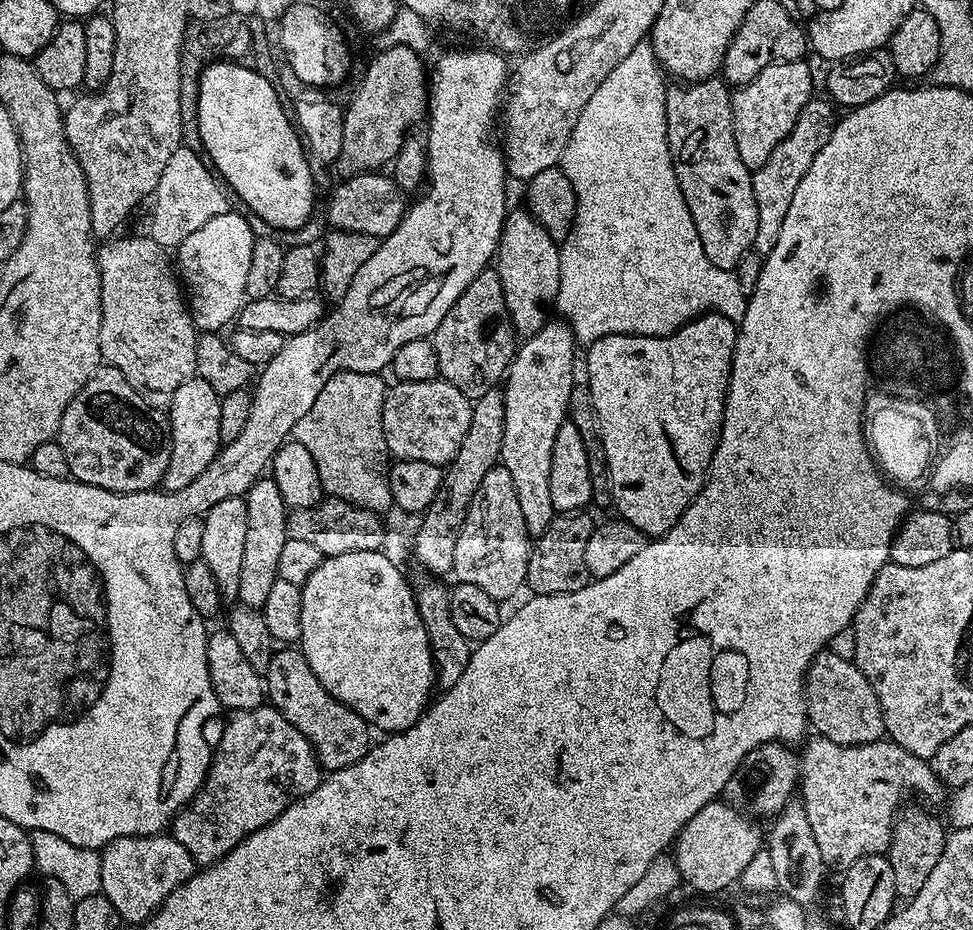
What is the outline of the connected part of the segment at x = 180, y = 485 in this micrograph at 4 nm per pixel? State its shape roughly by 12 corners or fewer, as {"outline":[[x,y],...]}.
{"outline":[[183,380],[167,401],[163,491],[190,486],[222,447],[220,398]]}

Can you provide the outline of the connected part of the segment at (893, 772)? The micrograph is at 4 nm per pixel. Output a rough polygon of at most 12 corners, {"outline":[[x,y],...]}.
{"outline":[[813,735],[798,796],[829,869],[885,855],[904,796],[942,791],[893,740]]}

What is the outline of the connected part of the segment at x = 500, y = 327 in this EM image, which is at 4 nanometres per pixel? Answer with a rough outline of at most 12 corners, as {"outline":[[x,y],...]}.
{"outline":[[495,267],[430,339],[439,379],[476,401],[505,379],[518,333]]}

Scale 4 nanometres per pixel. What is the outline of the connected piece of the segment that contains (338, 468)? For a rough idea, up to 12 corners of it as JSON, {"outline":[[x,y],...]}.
{"outline":[[338,372],[294,433],[331,499],[377,514],[384,378]]}

